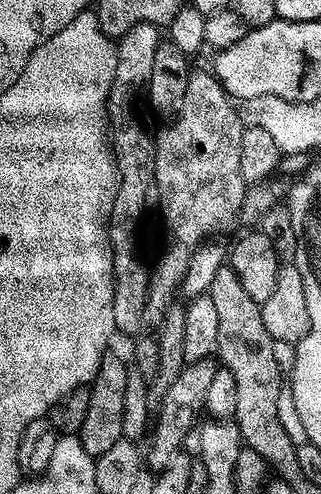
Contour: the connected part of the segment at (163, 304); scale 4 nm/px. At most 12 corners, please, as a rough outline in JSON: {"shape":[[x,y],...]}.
{"shape":[[193,70],[156,141],[164,252],[145,328],[159,328],[188,257],[235,216],[245,122]]}

